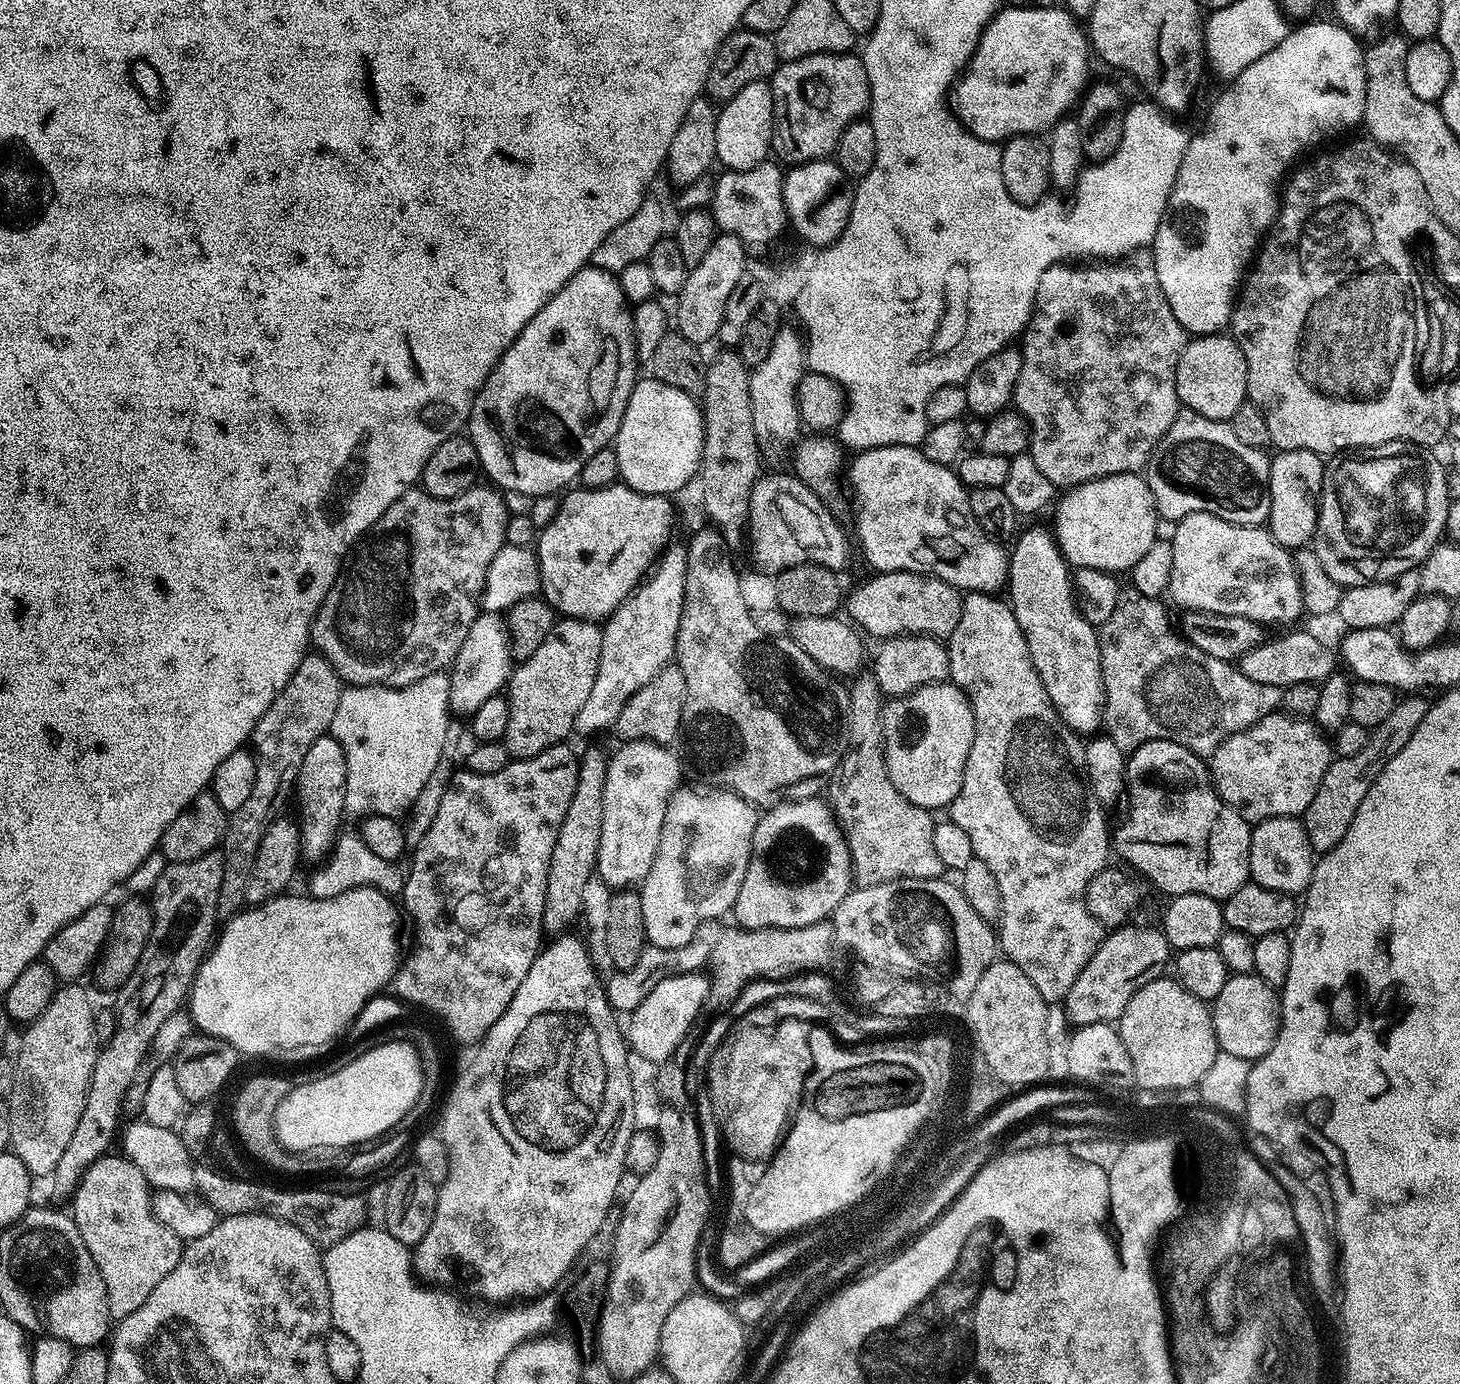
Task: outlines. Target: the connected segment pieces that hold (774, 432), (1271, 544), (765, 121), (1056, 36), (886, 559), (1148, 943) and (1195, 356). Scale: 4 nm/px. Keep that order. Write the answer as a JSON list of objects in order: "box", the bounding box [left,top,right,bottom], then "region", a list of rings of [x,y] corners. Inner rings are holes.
[{"box":[748,326,806,457],"region":[[[784,326],[780,329],[768,357],[753,367],[748,377],[750,410],[754,410],[754,434],[765,457],[782,455],[801,439],[802,423],[796,406],[796,391],[799,380],[806,373],[806,344],[801,333],[793,328]]]},{"box":[1167,512,1305,626],"region":[[[1195,512],[1194,514],[1186,514],[1182,519],[1177,521],[1178,530],[1175,531],[1175,537],[1172,541],[1172,549],[1174,550],[1174,567],[1170,569],[1170,586],[1167,595],[1172,596],[1174,603],[1180,607],[1180,610],[1213,612],[1218,615],[1237,615],[1238,618],[1250,619],[1254,623],[1267,626],[1267,624],[1288,624],[1284,626],[1292,626],[1299,616],[1305,615],[1303,602],[1303,586],[1301,584],[1300,575],[1296,572],[1296,561],[1293,553],[1273,538],[1272,533],[1264,526],[1253,526],[1251,524],[1235,524],[1234,522],[1226,522],[1222,518],[1218,518],[1209,512]]]},{"box":[716,80,774,172],"region":[[[759,80],[750,82],[750,86],[738,90],[734,98],[723,101],[717,111],[717,150],[716,160],[730,172],[750,170],[769,159],[772,147],[772,119],[774,102],[771,83]],[[769,152],[769,156],[768,156]]]},{"box":[954,6,1090,142],"region":[[[1008,6],[1001,7],[1000,11],[992,17],[992,20],[984,28],[984,33],[980,35],[980,41],[978,42],[976,49],[974,50],[972,57],[968,60],[968,66],[964,69],[962,75],[956,80],[954,84],[954,96],[956,92],[956,104],[954,103],[954,112],[958,117],[961,125],[968,129],[968,133],[971,136],[977,136],[979,140],[991,140],[993,142],[1003,142],[1010,139],[1012,136],[1022,136],[1025,134],[1044,134],[1051,129],[1052,125],[1057,124],[1060,120],[1063,120],[1066,113],[1069,111],[1068,108],[1081,97],[1081,94],[1085,91],[1086,85],[1089,83],[1090,77],[1088,77],[1088,56],[1090,57],[1090,45],[1088,43],[1087,35],[1085,31],[1080,27],[1076,26],[1078,24],[1077,19],[1072,16],[1072,14],[1066,11],[1063,7],[1053,6],[1051,8],[1021,8],[1019,6],[1013,6],[1013,8],[1008,8]]]},{"box":[848,444,1009,593],"region":[[[910,444],[865,448],[853,456],[856,457],[848,468],[848,484],[856,503],[856,536],[860,539],[864,560],[872,570],[923,572],[968,592],[995,593],[1005,587],[1009,553],[1001,541],[990,539],[976,525],[970,510],[969,489],[951,467],[930,462],[919,447]]]},{"box":[1066,923,1170,1025],"region":[[[1136,923],[1109,931],[1098,946],[1094,958],[1090,958],[1082,974],[1078,974],[1078,982],[1070,986],[1066,1005],[1068,1004],[1068,1016],[1073,1020],[1073,1025],[1112,1024],[1119,1021],[1130,998],[1134,998],[1134,994],[1142,990],[1142,986],[1165,975],[1164,967],[1167,964],[1169,967],[1170,964],[1168,939],[1159,927],[1143,928]]]},{"box":[1176,334,1248,421],"region":[[[1213,334],[1189,339],[1182,350],[1182,358],[1178,358],[1178,374],[1176,389],[1181,405],[1194,414],[1202,414],[1202,418],[1231,421],[1232,415],[1248,400],[1248,371],[1246,357],[1238,346],[1238,342],[1230,334]]]}]

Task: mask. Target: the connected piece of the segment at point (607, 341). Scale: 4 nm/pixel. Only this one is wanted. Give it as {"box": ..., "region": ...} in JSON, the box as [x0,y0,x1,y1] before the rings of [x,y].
{"box":[466,268,638,497],"region":[[[580,268],[574,278],[526,322],[522,334],[504,351],[504,357],[496,363],[474,398],[466,432],[474,450],[478,450],[483,475],[488,475],[497,489],[521,491],[532,497],[567,489],[579,477],[586,461],[615,441],[626,402],[638,379],[636,364],[632,314],[619,279],[604,269]]]}

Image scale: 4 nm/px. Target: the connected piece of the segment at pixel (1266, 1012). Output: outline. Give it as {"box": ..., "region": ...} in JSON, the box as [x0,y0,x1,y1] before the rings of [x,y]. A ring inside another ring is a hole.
{"box":[1210,975,1280,1060],"region":[[[1229,975],[1226,986],[1222,986],[1222,994],[1218,994],[1218,998],[1211,1001],[1210,1011],[1216,1047],[1226,1054],[1234,1054],[1235,1057],[1246,1060],[1261,1059],[1278,1038],[1280,996],[1277,989],[1269,986],[1258,975]]]}

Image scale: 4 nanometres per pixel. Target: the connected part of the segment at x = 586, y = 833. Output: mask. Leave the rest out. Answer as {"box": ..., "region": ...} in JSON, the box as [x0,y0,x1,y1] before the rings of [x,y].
{"box":[544,748,610,934],"region":[[[588,748],[579,757],[580,769],[578,770],[578,786],[574,786],[574,798],[570,798],[570,810],[566,810],[566,818],[562,818],[562,826],[558,830],[558,842],[554,842],[554,854],[550,854],[550,866],[548,867],[548,881],[546,882],[546,906],[544,907],[544,931],[548,934],[560,934],[563,933],[576,918],[576,915],[580,912],[580,907],[584,904],[584,895],[588,892],[588,883],[591,882],[592,876],[597,875],[596,863],[598,862],[598,846],[602,842],[602,794],[604,787],[606,786],[606,772],[608,770],[608,762],[610,756],[606,751],[603,752],[600,748]]]}

